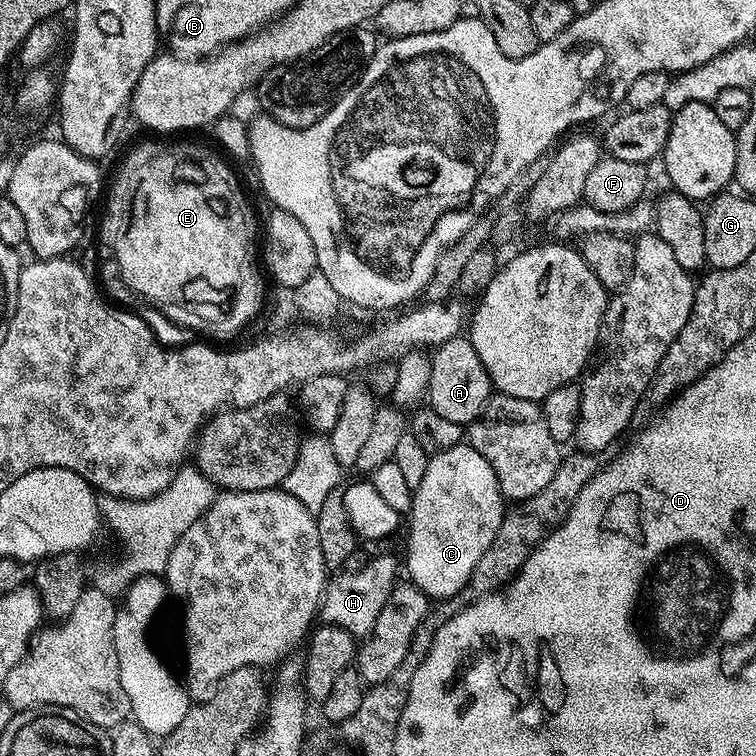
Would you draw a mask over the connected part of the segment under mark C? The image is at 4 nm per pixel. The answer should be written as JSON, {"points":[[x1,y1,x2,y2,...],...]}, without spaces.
{"points":[[461,442,433,455,426,466,426,475,412,493,412,511,407,517,407,579,433,601,459,597,459,592,469,587,478,558,490,550,490,542,494,542,494,534,498,534,498,526,502,526,505,515,506,501,500,492,498,478,490,462,486,462,486,458,482,458,482,454,478,454,471,444]]}

